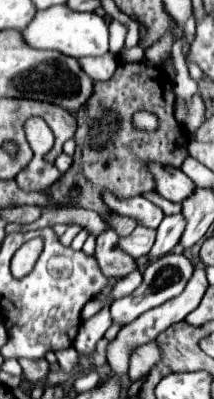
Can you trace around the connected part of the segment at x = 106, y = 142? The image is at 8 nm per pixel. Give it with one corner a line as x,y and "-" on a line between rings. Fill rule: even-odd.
134,62
134,64
120,64
112,80
96,82
96,86
98,90
94,90
94,98
90,98
90,102
78,112
78,130
74,136
78,148
74,154
74,164
56,184
50,186
50,196
58,204
82,206
82,208
90,208
90,210
98,210
100,214
106,214
108,208
100,198
102,190
114,190
114,194
122,194
122,198
154,192
156,180
148,164
158,162
162,166
180,168
190,154
188,154
188,136
184,134
182,126
174,118
174,94
172,94
172,82
168,80
168,76
164,78
162,72
156,72
156,68
148,68
144,62
-
138,110
150,110
158,116
160,130
156,134
144,134
132,128
132,114

